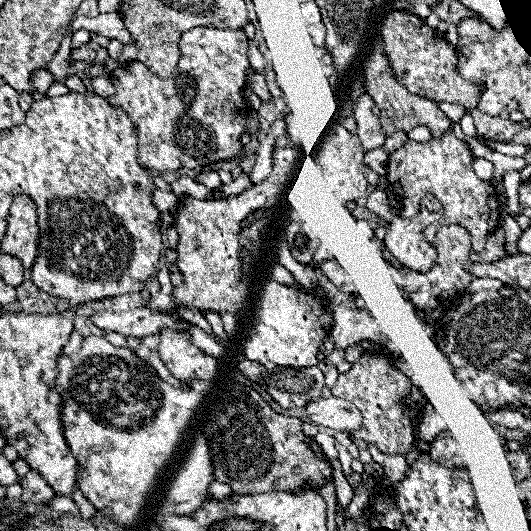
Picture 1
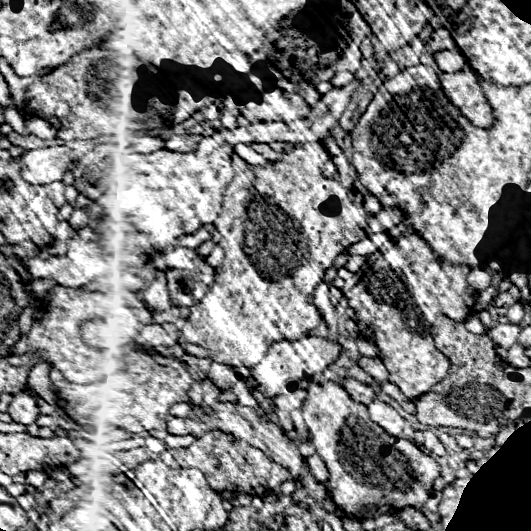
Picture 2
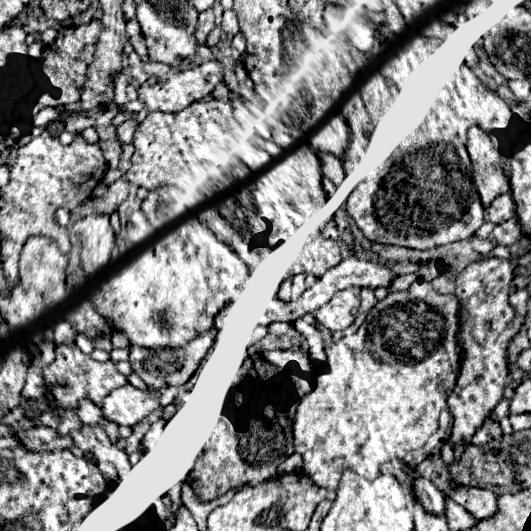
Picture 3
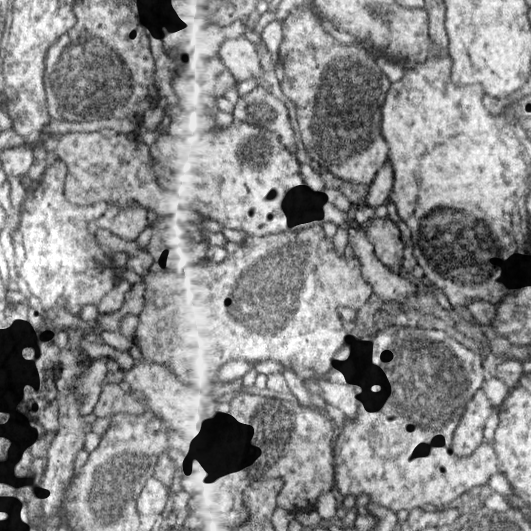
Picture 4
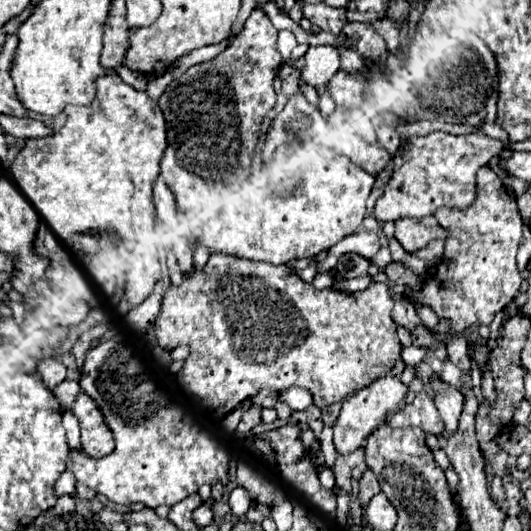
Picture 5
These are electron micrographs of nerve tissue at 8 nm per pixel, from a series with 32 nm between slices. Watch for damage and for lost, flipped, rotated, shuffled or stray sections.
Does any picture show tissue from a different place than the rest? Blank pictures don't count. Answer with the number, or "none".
none

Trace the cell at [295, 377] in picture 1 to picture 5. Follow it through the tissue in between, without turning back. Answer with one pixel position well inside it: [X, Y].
[297, 117]

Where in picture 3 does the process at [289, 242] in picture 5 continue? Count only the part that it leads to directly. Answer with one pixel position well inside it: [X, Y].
[155, 279]

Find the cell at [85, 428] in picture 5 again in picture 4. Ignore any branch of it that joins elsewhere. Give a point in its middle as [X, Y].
[468, 435]

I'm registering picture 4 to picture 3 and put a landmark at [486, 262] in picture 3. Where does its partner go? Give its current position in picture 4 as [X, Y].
[505, 338]

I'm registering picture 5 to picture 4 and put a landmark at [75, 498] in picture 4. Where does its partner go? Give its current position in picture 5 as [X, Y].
[456, 513]

